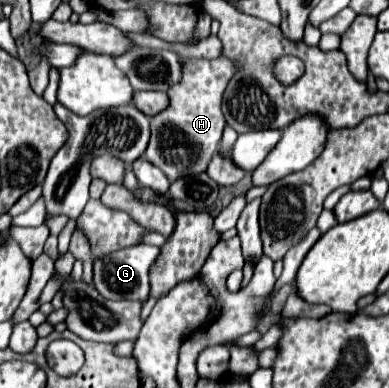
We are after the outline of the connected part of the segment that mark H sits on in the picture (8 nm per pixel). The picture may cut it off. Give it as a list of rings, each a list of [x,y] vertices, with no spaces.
[[[226,58],[184,62],[184,68],[186,72],[182,80],[168,92],[170,106],[166,112],[150,118],[152,136],[144,152],[144,158],[158,166],[172,182],[182,176],[204,172],[210,156],[218,150],[218,142],[226,124],[220,110],[222,92],[232,78],[232,72],[236,72],[236,66]]]

